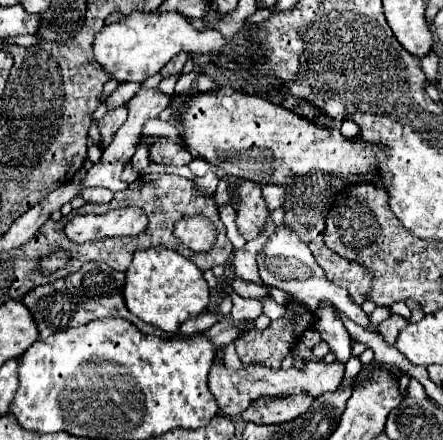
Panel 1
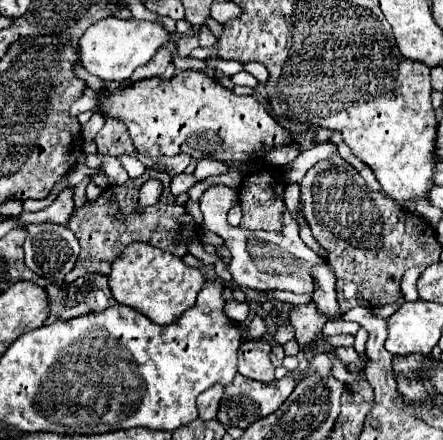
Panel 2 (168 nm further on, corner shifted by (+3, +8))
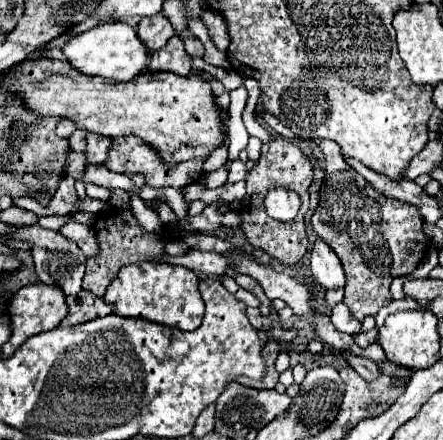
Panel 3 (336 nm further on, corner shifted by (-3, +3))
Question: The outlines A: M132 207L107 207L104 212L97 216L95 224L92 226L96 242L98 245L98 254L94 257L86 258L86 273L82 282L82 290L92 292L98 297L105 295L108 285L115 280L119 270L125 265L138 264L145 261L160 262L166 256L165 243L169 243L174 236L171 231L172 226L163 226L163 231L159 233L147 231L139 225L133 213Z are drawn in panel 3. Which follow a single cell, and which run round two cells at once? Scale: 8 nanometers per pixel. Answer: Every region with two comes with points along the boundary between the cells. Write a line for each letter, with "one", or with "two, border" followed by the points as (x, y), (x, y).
A: one

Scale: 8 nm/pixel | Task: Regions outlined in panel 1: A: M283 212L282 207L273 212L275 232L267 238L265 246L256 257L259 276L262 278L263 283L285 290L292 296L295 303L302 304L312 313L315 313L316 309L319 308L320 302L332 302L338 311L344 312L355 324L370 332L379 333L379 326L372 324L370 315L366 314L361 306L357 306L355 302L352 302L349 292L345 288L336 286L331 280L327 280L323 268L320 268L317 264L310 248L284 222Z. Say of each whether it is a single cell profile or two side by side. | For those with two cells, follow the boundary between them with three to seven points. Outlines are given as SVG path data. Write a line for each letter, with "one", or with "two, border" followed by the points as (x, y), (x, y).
A: one

